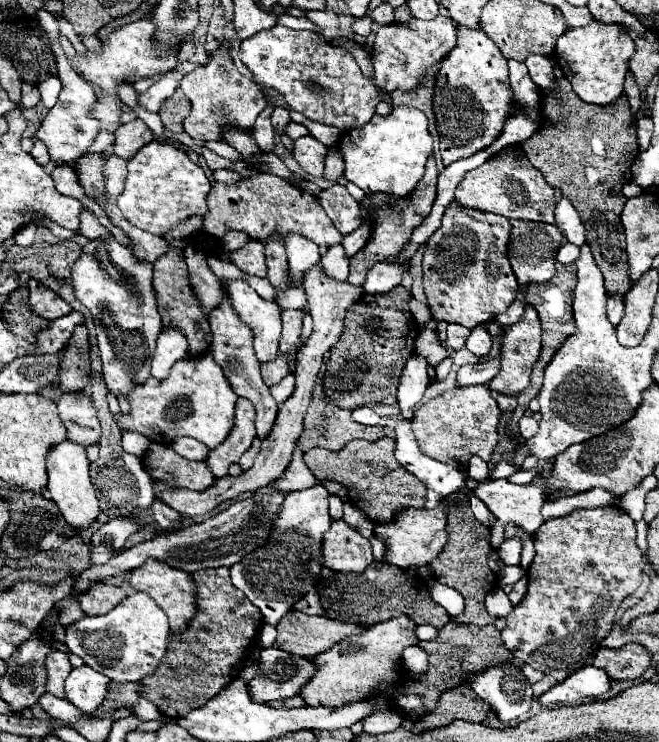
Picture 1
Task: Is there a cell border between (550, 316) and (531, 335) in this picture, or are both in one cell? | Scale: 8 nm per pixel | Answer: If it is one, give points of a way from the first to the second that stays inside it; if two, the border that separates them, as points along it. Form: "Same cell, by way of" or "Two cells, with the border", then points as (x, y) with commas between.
Two cells, with the border (516, 395), (519, 395), (529, 386), (533, 366), (537, 363), (542, 348), (541, 321), (537, 316), (535, 307), (528, 305)

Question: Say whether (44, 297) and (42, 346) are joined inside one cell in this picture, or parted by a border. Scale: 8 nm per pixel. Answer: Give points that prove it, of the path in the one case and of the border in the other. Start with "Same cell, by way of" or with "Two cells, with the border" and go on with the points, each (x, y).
Two cells, with the border (50, 321), (62, 318), (63, 316), (67, 316), (67, 314), (70, 314), (73, 311)

